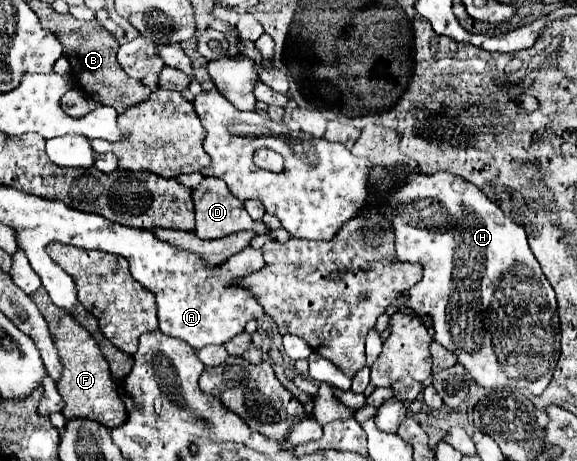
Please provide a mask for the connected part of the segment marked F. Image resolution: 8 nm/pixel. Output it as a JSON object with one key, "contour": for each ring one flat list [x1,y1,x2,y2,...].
{"contour":[[38,288,32,294,32,300,36,302,42,316,46,318,50,332,54,336,54,344,60,350,60,360,64,364,64,376,58,384,58,392,66,402,64,412,62,412,66,416,66,420,88,418,88,420,100,422,106,428,116,428,116,426,124,424,124,420,126,420,124,402,118,394,114,380,110,378,110,368,106,364,106,358,102,356,98,344,90,336,90,332,86,328,82,328,68,312,64,312,62,308,56,308,56,304,52,304,52,300,48,298,44,288]]}

